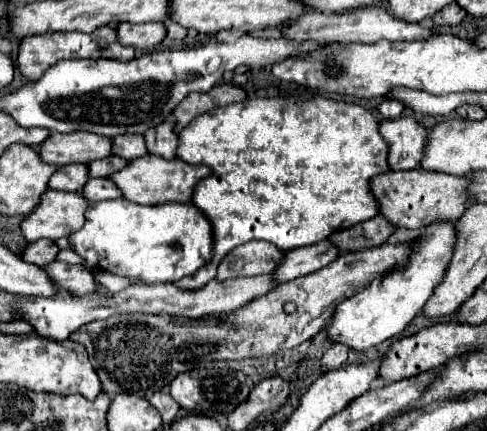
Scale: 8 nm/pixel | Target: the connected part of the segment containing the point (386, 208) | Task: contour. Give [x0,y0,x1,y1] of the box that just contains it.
[371,167,469,229]

